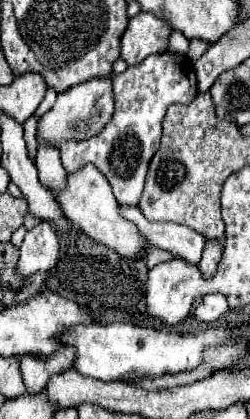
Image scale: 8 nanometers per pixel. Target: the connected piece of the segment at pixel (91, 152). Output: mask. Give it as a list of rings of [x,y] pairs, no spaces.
[[[170,51],[148,55],[140,65],[132,65],[126,71],[124,69],[126,63],[118,59],[114,63],[114,73],[120,75],[112,73],[110,77],[114,89],[114,115],[108,125],[90,139],[62,143],[60,155],[68,173],[82,169],[86,163],[96,165],[112,185],[118,203],[132,207],[140,201],[148,163],[158,149],[160,125],[166,109],[172,103],[190,103],[198,89],[192,61],[184,55],[176,55]]]

